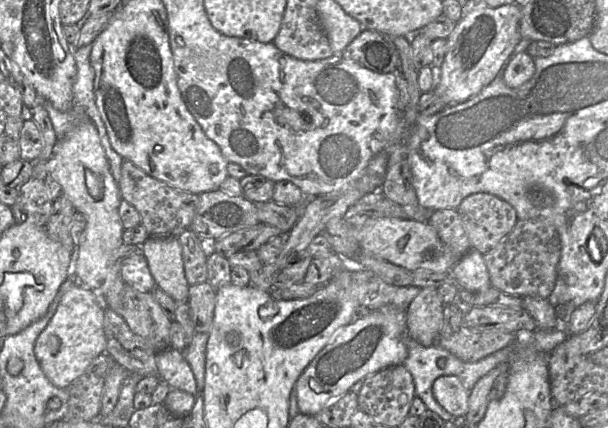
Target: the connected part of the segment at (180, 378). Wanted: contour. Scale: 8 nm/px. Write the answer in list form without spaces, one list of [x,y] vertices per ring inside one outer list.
[[[172,347],[156,352],[158,376],[171,389],[198,395],[198,388],[192,369],[181,351]]]

